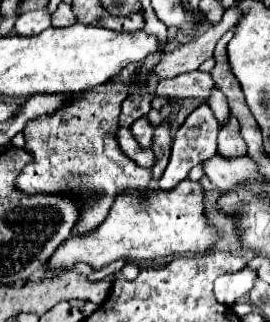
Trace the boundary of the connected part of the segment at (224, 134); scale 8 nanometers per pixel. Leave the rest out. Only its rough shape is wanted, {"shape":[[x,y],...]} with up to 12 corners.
{"shape":[[234,115],[220,127],[218,153],[246,155],[240,123]]}

